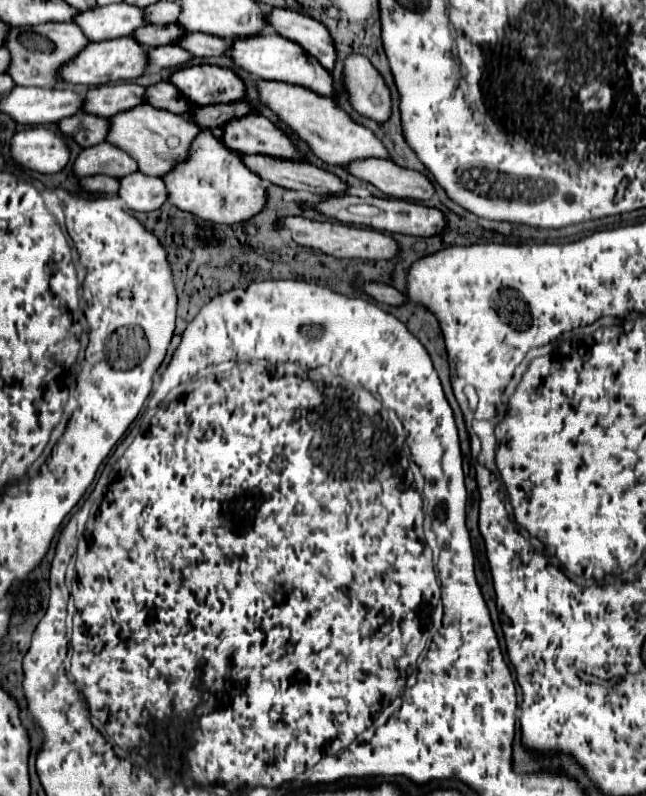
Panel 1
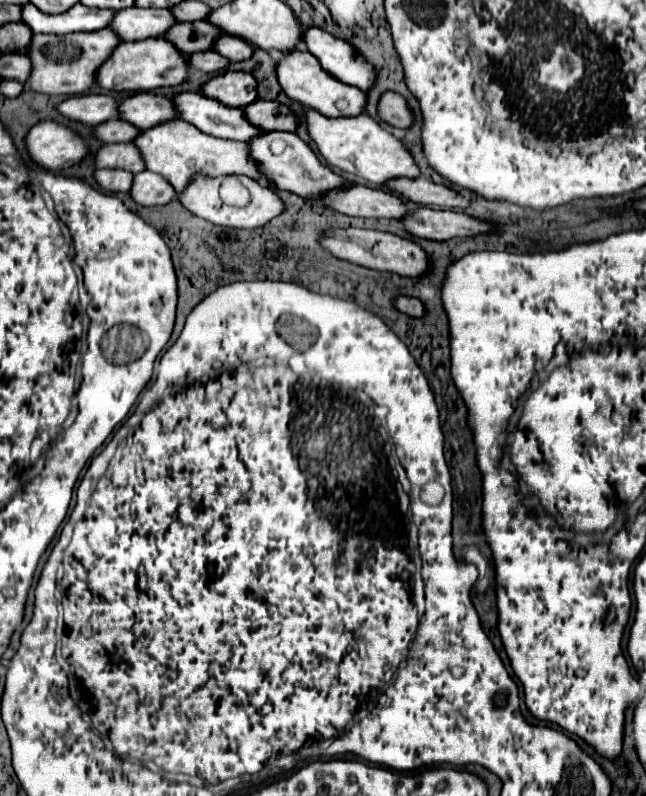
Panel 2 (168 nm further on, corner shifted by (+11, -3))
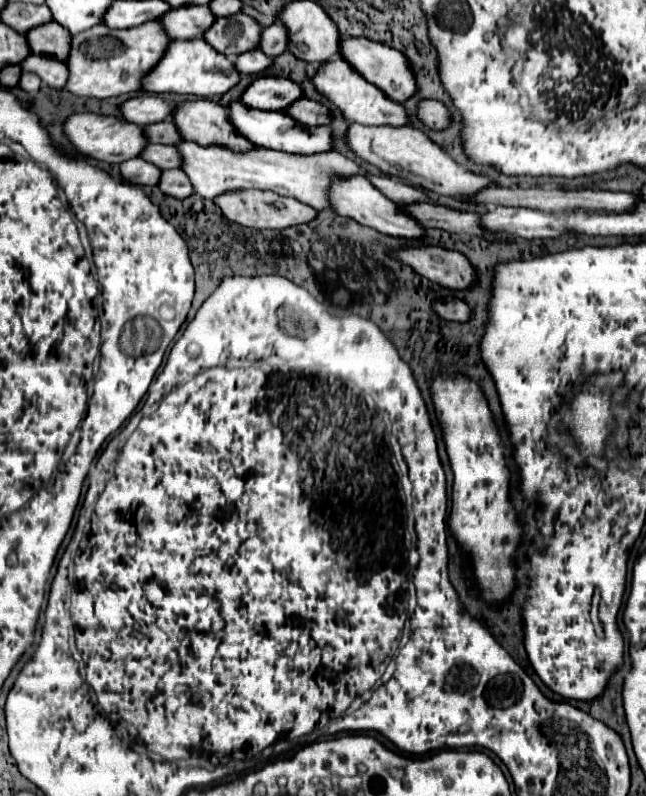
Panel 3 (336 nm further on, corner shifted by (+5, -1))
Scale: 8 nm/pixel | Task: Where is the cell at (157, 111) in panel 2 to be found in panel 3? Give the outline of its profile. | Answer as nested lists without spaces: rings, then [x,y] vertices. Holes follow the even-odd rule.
[[[211,100],[179,102],[173,110],[173,124],[183,140],[193,140],[201,146],[223,144],[233,150],[251,150],[253,144],[241,138],[227,118],[227,110]]]

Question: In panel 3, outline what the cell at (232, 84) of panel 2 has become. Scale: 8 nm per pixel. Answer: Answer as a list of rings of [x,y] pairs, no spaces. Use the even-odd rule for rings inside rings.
[[[259,76],[241,94],[241,102],[259,110],[285,110],[291,102],[301,98],[301,90],[295,82],[279,76]]]

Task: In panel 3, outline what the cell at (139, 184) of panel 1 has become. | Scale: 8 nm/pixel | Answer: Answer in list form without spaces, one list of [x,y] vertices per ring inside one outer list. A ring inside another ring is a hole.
[[[163,170],[161,172],[161,182],[157,186],[163,194],[167,194],[171,198],[177,198],[177,200],[187,198],[193,192],[189,178],[181,170]]]

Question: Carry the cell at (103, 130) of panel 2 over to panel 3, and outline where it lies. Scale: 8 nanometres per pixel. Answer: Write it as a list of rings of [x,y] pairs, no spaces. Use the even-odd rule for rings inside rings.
[[[171,120],[155,122],[153,126],[143,126],[145,140],[151,144],[175,144],[181,140],[175,124]]]

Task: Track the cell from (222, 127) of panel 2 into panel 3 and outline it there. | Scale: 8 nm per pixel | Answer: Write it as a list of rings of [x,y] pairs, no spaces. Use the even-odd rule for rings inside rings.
[[[231,102],[227,106],[227,110],[229,110],[229,120],[233,122],[233,126],[237,126],[237,132],[243,138],[249,138],[255,146],[293,152],[293,154],[317,154],[317,152],[331,150],[331,128],[329,126],[309,128],[309,126],[297,124],[293,118],[289,118],[283,112],[253,110],[253,108],[247,108],[241,102]]]

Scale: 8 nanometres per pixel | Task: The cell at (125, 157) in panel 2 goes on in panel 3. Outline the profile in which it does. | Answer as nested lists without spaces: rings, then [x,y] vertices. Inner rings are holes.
[[[147,144],[145,150],[141,152],[141,158],[145,162],[153,162],[153,166],[167,170],[167,168],[179,168],[181,158],[179,152],[173,146],[163,146],[163,144]]]

